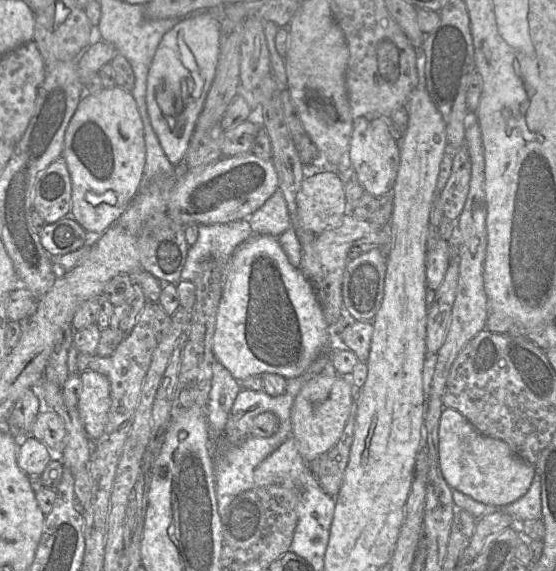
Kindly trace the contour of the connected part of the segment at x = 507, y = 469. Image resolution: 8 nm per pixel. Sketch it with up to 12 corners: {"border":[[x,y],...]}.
{"border":[[444,408],[450,488],[495,507],[529,490],[534,465]]}

